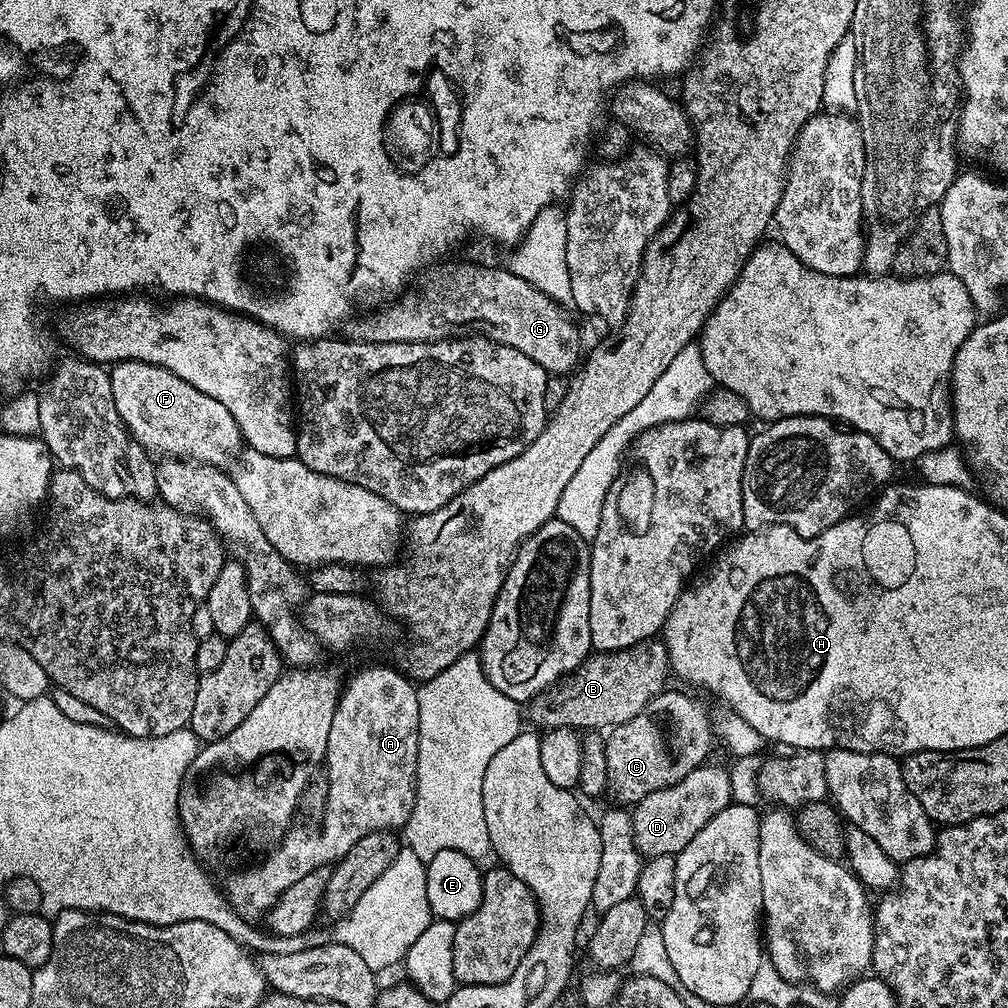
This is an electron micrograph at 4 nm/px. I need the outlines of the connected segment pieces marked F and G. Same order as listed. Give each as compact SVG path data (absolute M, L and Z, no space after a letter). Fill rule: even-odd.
M138 360L114 363L110 368L110 390L114 390L114 406L118 406L129 434L150 454L228 466L241 451L239 426L230 411L162 366Z
M456 264L453 268L444 268L436 276L437 284L428 280L424 284L424 293L403 293L404 300L376 312L373 316L364 316L349 326L348 332L353 341L361 344L385 344L386 342L418 342L425 338L444 338L449 335L444 324L453 324L460 328L463 324L477 324L483 335L489 336L499 344L514 346L522 350L526 358L534 358L549 374L568 374L581 363L580 332L574 321L568 317L563 303L548 297L542 290L526 282L525 278L516 277L507 267L487 268L484 264Z

